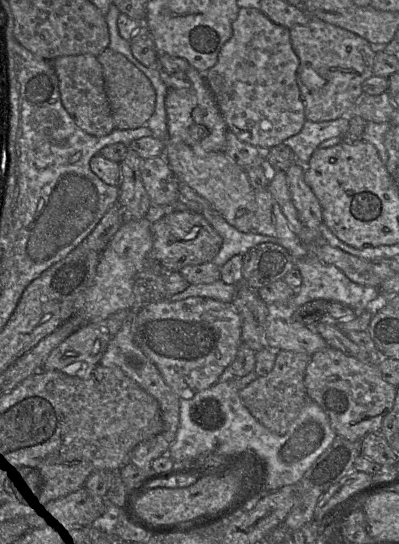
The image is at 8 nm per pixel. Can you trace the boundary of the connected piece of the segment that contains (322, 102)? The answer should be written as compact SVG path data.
M320 20L293 26L290 39L299 58L297 83L306 120L325 122L349 116L364 95L363 82L374 75L377 47L350 31Z

